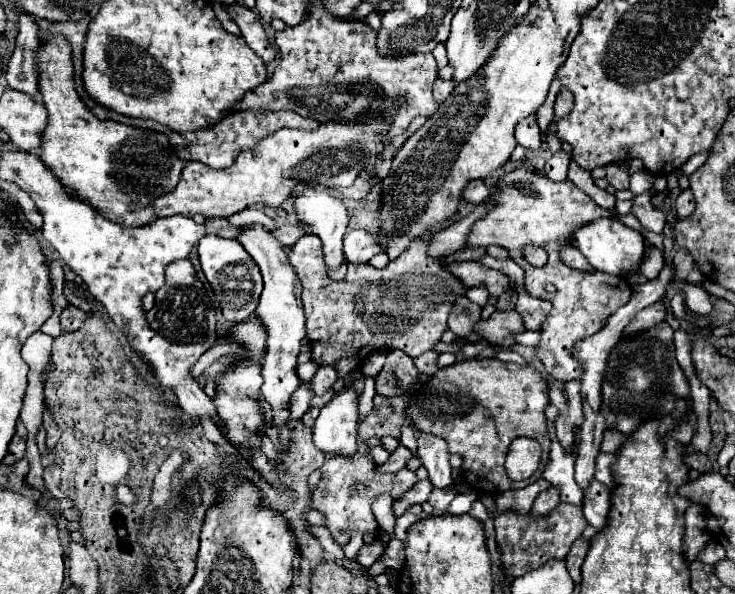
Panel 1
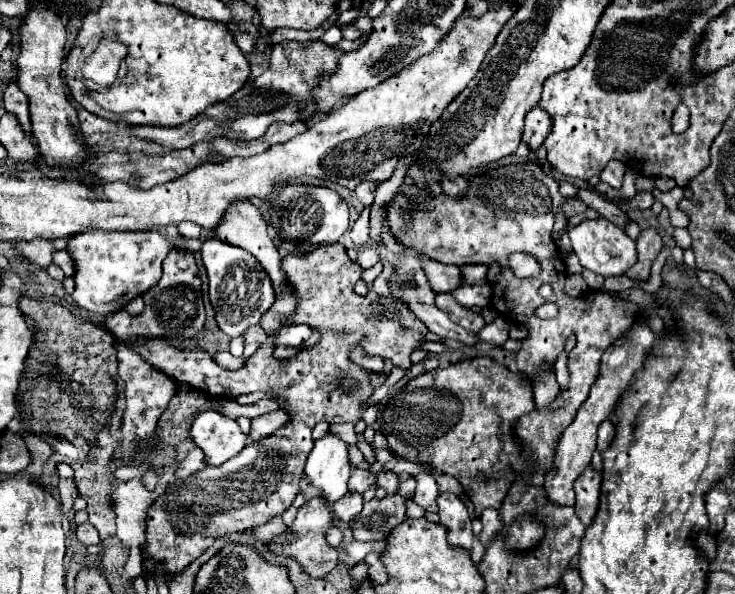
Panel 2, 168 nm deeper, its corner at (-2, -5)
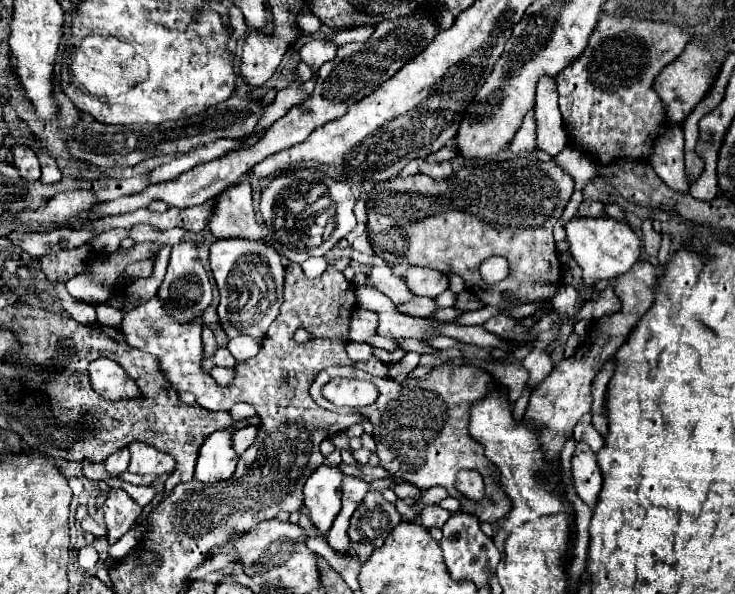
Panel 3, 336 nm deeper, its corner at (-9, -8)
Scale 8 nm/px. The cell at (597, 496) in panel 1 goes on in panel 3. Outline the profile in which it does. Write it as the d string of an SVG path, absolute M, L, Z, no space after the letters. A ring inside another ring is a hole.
M577 443L573 453L573 483L581 501L593 509L601 491L603 475L599 471L595 453L585 443Z

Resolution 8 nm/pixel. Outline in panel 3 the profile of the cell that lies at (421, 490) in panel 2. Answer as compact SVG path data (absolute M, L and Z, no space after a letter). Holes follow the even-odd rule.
M427 505L421 511L421 525L431 529L431 527L441 527L449 519L449 511L439 507L439 505Z

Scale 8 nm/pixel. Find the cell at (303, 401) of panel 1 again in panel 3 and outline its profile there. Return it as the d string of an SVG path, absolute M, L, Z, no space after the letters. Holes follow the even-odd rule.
M249 425L249 427L241 429L241 431L235 431L235 435L233 435L233 449L237 451L237 455L241 455L247 447L251 447L251 443L255 441L255 431L257 429L259 429L257 425Z

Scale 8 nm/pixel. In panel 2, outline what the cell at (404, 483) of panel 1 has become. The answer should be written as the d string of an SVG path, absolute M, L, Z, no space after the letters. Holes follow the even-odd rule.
M378 472L378 486L382 486L382 488L386 488L390 494L394 494L396 492L396 488L398 488L398 476L394 474L394 472Z

